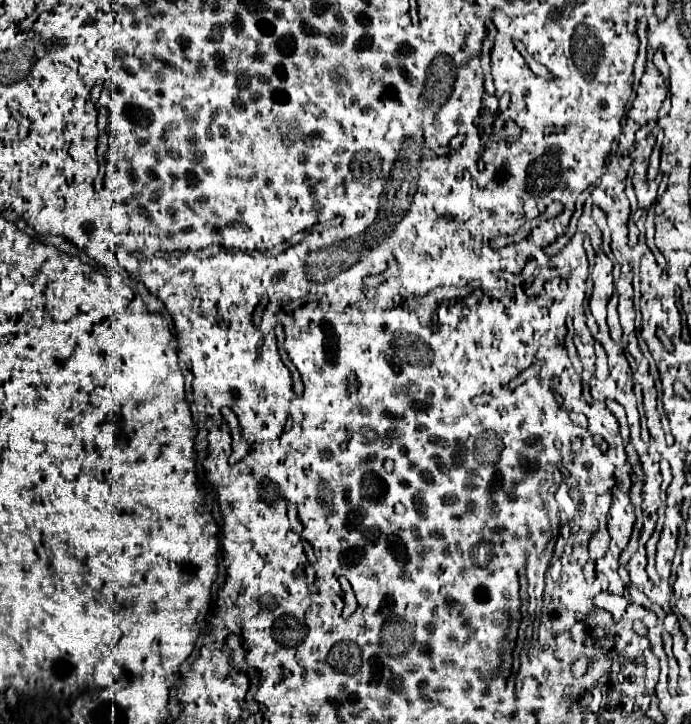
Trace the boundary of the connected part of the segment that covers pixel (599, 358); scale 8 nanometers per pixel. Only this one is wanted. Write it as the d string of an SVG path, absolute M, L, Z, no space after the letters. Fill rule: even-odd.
M595 345L596 370L597 379L605 380L609 376L609 366L606 353L601 345Z

